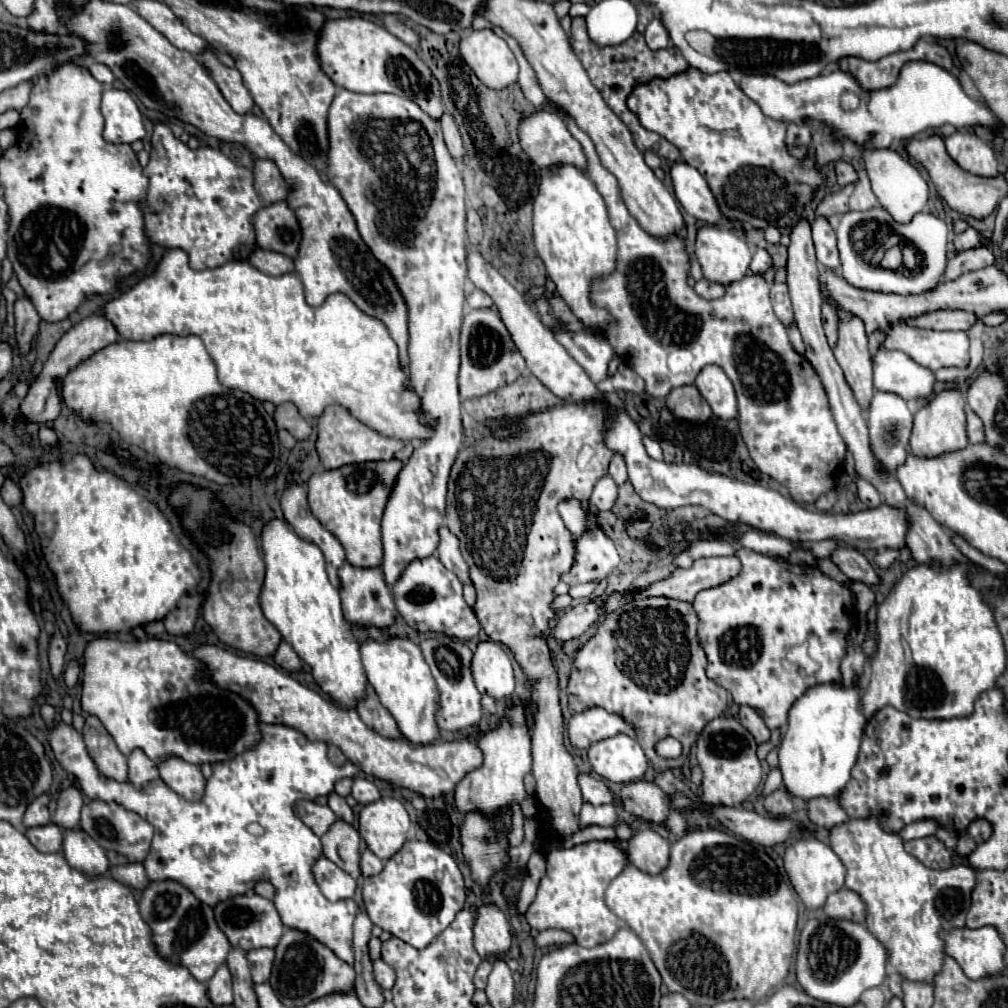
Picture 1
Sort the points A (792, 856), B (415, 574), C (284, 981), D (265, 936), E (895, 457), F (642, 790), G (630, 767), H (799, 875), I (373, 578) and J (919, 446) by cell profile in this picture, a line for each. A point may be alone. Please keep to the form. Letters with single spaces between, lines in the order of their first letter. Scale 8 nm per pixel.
A H
B
C
D
E
F
G
I
J

